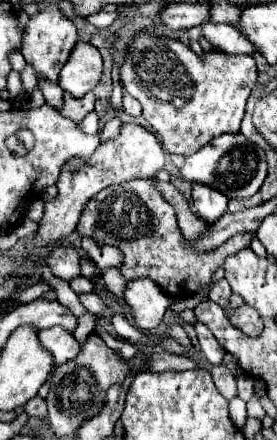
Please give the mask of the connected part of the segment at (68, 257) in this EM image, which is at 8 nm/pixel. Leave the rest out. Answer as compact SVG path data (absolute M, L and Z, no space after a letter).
M59 246L49 254L47 266L55 278L73 280L79 276L79 260L81 258L73 246Z

